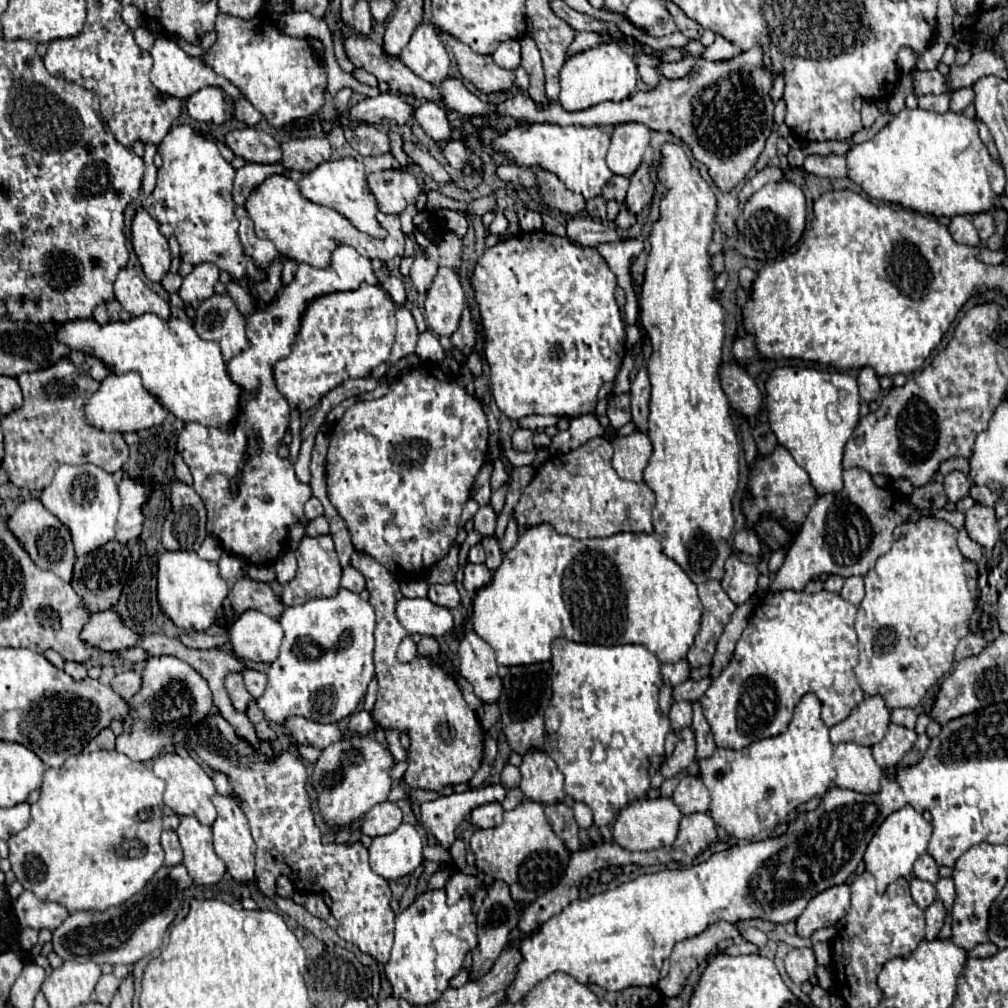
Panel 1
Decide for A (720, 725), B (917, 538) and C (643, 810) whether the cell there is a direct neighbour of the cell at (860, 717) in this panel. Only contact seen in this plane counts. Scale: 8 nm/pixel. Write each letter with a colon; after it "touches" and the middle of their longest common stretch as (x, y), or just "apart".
A: touches (849, 714)
B: touches (882, 698)
C: apart

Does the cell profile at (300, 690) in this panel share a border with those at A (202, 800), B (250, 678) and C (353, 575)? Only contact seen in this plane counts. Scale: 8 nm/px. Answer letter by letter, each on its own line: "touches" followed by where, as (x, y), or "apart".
A: apart
B: touches (264, 687)
C: touches (349, 589)

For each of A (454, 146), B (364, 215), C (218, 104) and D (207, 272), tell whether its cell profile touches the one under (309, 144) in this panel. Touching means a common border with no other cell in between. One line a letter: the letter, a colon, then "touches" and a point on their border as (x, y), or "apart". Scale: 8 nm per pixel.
A: apart
B: touches (317, 166)
C: apart
D: apart

